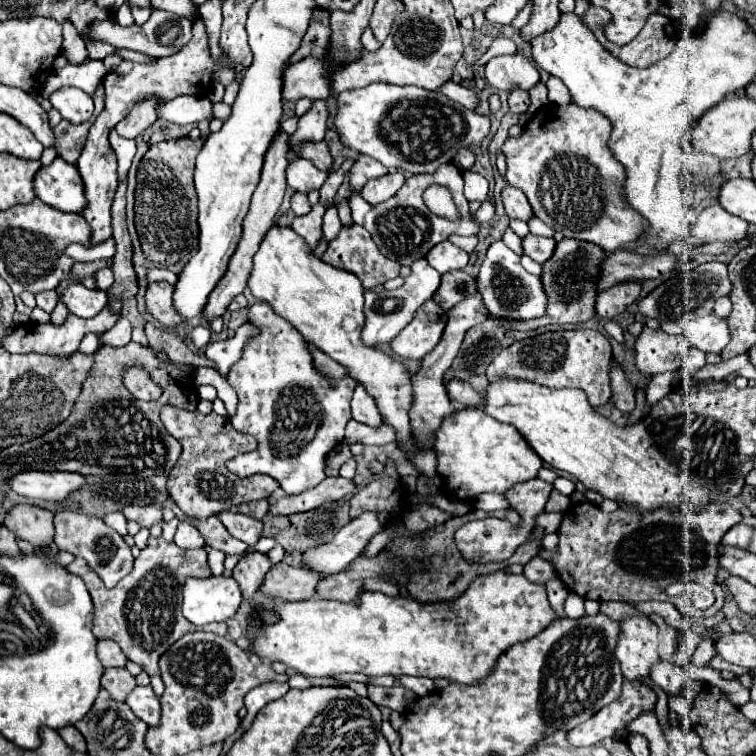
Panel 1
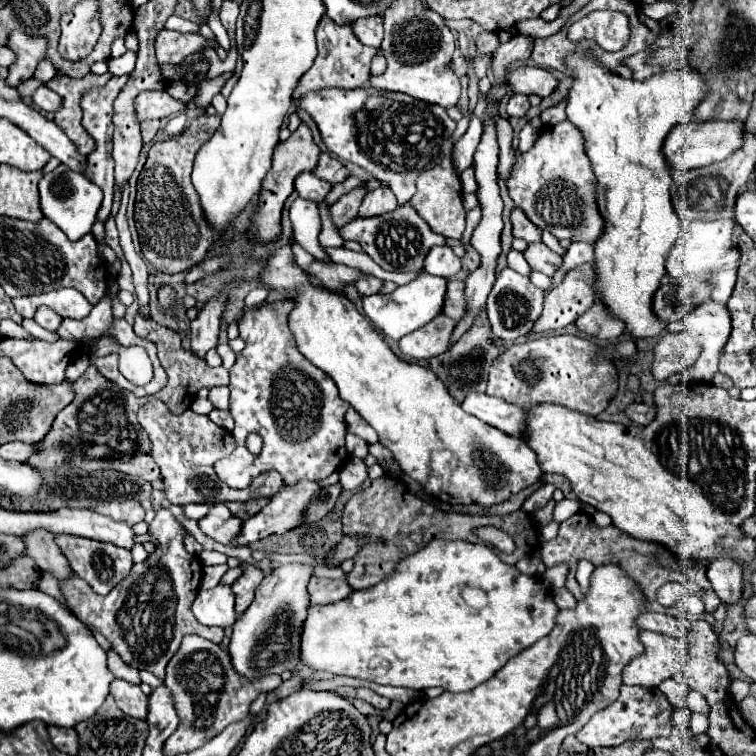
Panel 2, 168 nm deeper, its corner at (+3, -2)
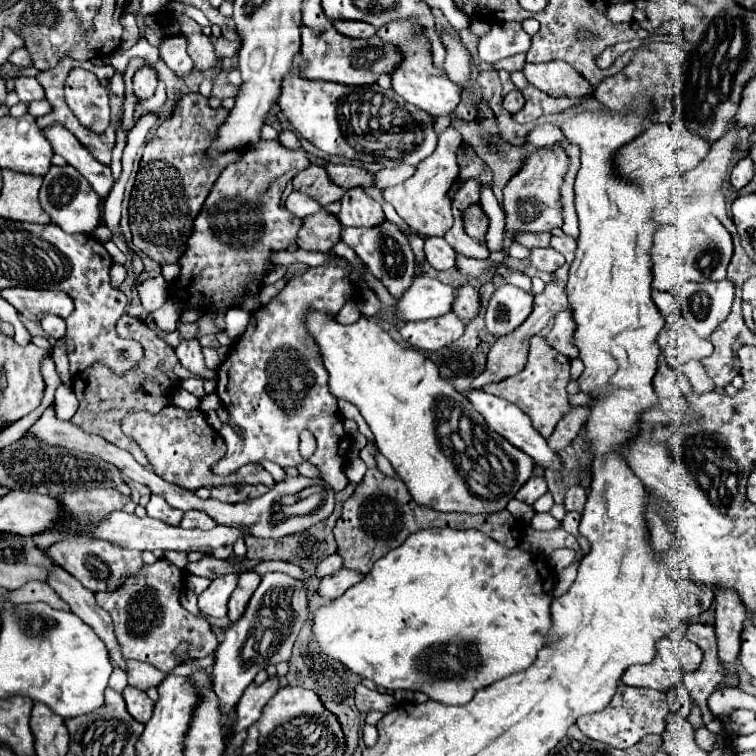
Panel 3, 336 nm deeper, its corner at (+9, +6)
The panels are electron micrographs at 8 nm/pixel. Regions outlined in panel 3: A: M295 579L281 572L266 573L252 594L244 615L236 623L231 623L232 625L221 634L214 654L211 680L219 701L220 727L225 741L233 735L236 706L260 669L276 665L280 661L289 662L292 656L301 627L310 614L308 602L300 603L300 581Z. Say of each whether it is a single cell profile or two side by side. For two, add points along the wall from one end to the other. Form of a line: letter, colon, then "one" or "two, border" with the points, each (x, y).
A: one

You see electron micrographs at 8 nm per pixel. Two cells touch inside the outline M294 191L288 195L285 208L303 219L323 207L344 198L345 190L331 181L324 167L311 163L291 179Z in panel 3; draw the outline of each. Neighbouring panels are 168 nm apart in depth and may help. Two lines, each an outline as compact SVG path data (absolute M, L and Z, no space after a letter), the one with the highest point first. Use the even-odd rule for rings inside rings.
M311 163L291 179L295 191L306 193L322 208L344 198L345 190L331 181L324 167Z
M292 191L285 202L287 211L296 217L300 217L300 219L323 210L322 205L318 201L300 191Z

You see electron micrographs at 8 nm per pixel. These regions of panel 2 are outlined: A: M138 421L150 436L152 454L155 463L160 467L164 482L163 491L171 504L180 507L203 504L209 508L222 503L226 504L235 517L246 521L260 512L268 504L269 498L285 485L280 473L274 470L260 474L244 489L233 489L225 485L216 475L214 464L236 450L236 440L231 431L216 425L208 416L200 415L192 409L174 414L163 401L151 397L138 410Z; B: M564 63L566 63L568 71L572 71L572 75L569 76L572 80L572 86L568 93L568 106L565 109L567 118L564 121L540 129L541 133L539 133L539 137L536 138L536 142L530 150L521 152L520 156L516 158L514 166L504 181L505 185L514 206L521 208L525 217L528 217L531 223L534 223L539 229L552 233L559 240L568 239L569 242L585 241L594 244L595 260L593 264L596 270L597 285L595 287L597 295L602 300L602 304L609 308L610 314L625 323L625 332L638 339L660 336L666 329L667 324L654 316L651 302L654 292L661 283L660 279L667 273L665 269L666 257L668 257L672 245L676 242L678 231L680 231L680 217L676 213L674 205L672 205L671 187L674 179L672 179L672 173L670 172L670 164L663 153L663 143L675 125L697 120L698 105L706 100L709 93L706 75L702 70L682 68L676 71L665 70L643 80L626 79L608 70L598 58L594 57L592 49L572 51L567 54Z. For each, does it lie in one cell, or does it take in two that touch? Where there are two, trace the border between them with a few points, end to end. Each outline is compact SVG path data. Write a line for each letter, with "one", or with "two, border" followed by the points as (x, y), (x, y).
A: two, border (268, 498), (260, 496), (250, 500), (224, 503)
B: two, border (567, 117), (583, 136), (585, 152), (597, 181), (596, 203), (605, 224), (594, 244)

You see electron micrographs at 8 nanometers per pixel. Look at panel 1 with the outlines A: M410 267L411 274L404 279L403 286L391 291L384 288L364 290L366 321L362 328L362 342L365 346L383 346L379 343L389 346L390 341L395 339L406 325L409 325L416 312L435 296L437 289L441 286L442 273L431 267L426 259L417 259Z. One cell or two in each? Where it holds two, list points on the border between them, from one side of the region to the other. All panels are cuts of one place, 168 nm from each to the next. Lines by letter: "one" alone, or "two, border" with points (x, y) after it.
A: one

